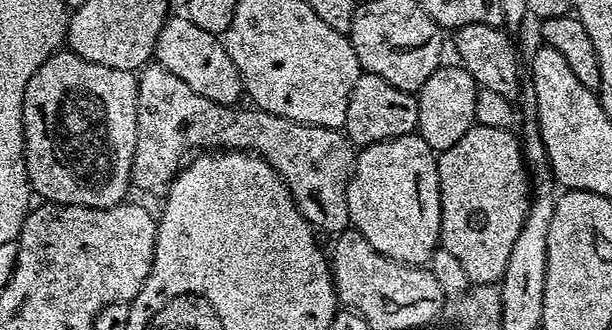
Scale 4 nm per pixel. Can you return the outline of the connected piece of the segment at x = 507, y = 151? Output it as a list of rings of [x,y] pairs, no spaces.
[[[472,125],[453,147],[438,154],[439,190],[441,191],[441,248],[450,251],[465,267],[471,285],[494,285],[502,282],[503,272],[513,252],[513,243],[521,233],[531,206],[533,190],[523,161],[523,146],[511,129]]]

